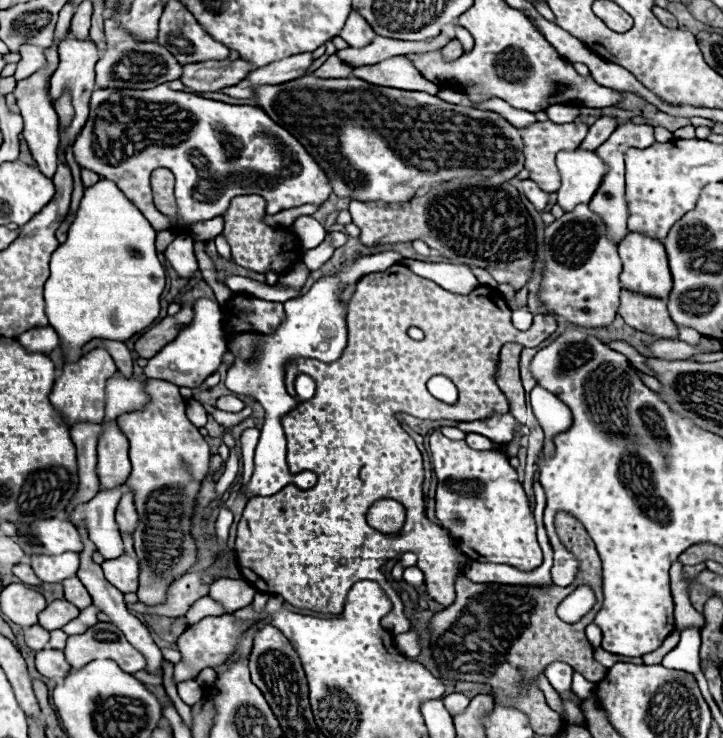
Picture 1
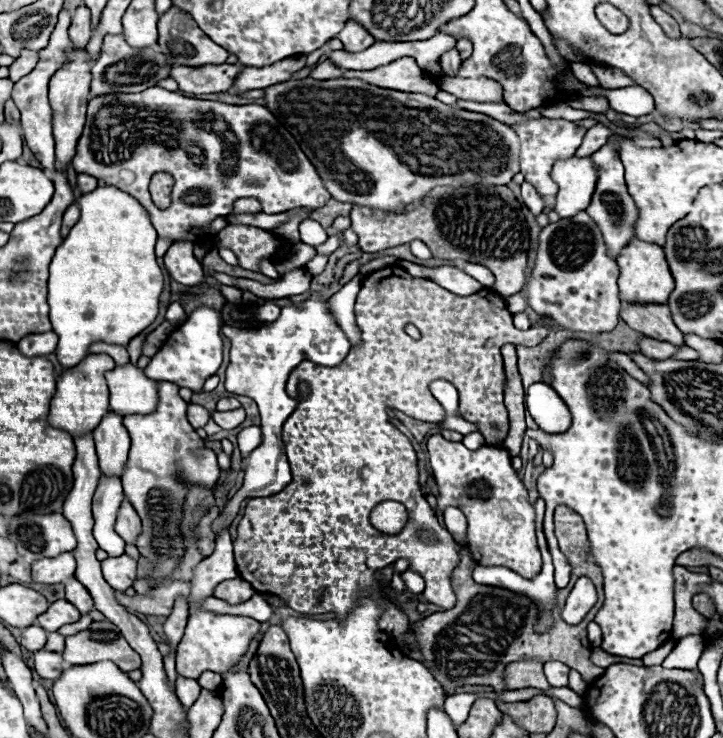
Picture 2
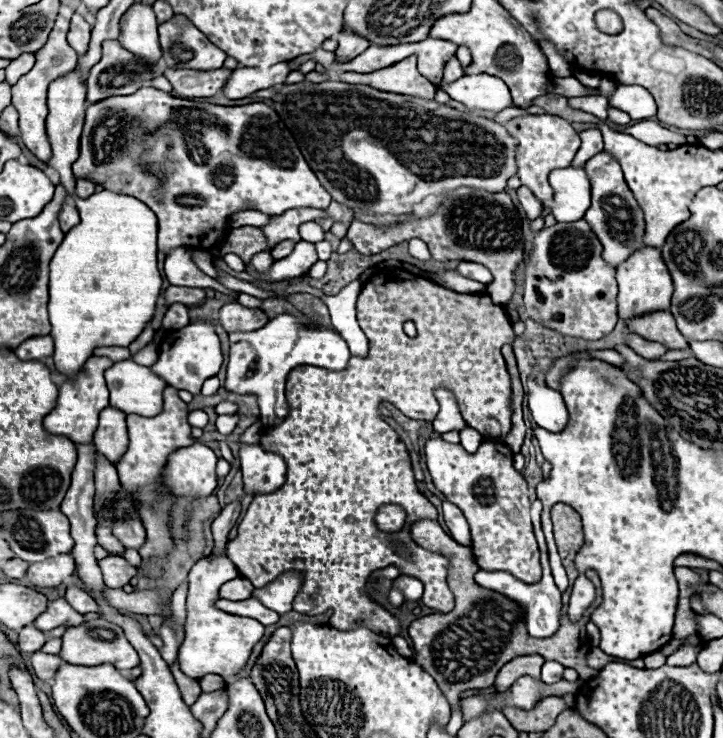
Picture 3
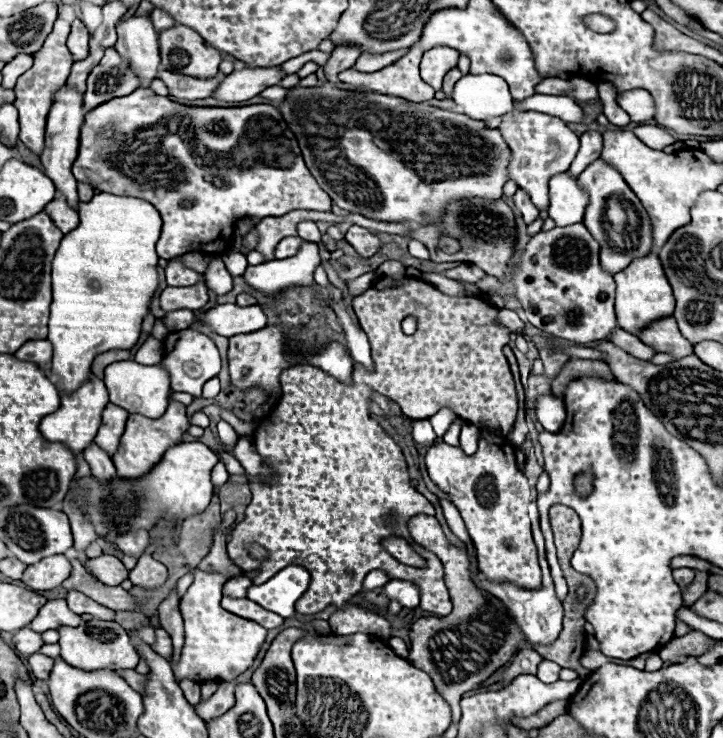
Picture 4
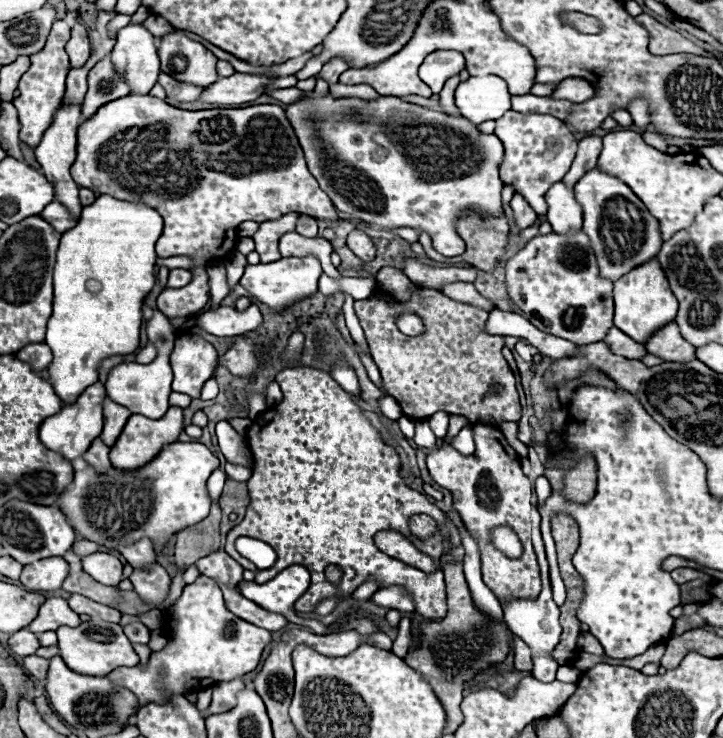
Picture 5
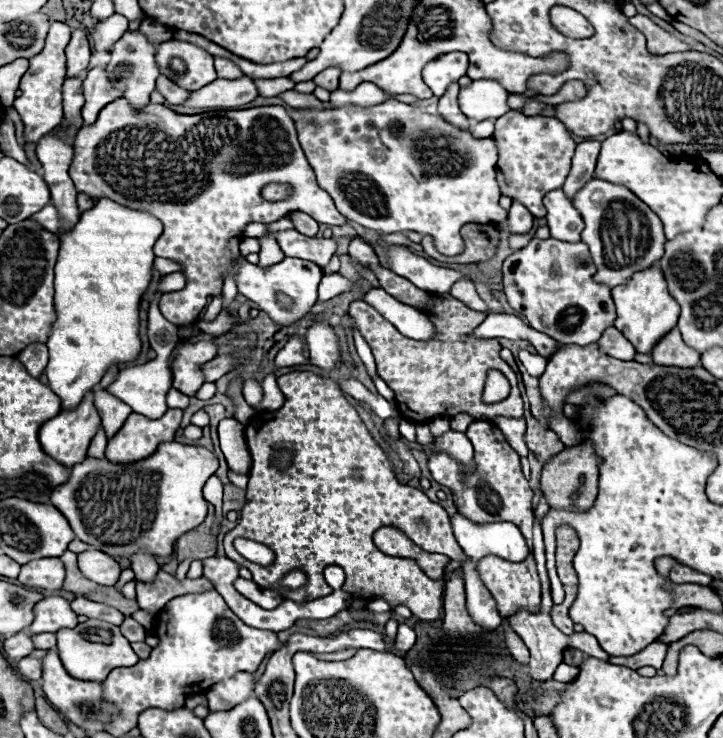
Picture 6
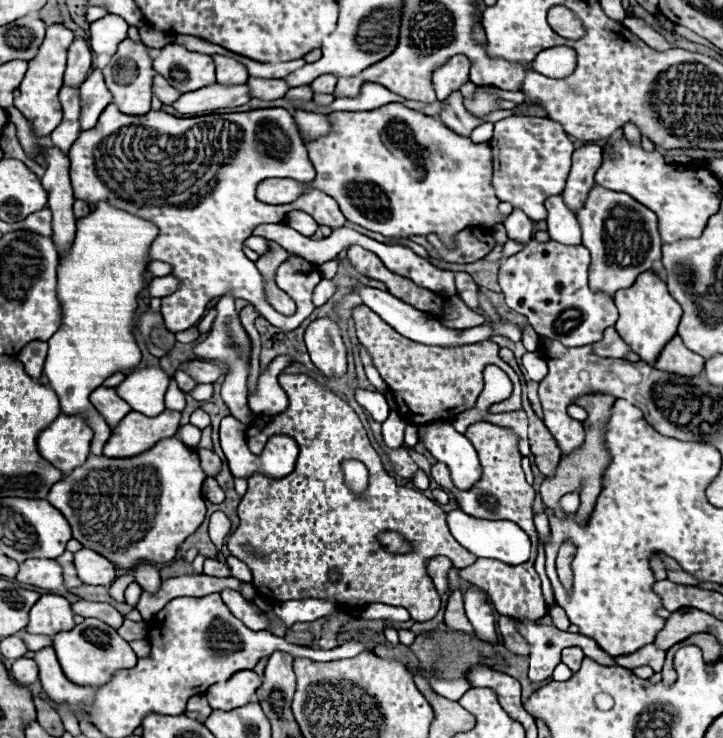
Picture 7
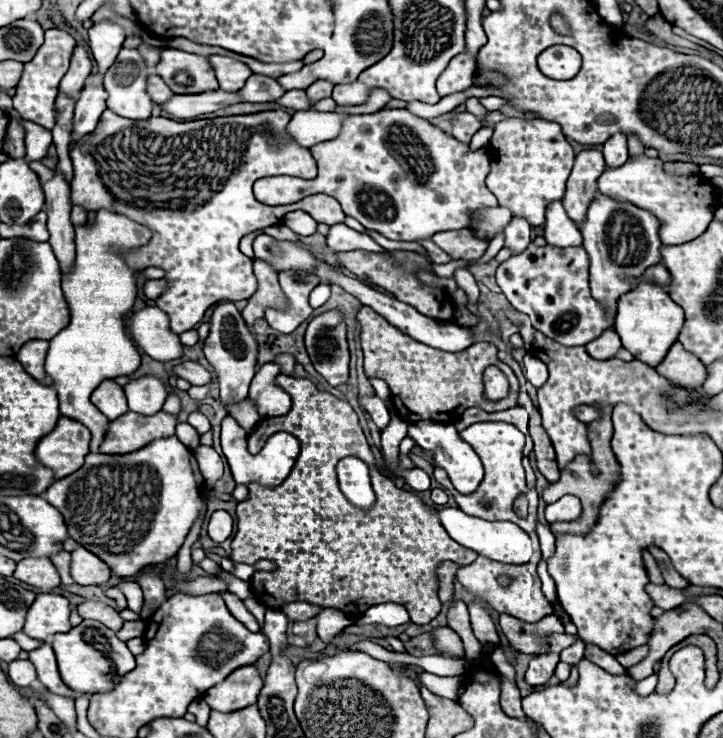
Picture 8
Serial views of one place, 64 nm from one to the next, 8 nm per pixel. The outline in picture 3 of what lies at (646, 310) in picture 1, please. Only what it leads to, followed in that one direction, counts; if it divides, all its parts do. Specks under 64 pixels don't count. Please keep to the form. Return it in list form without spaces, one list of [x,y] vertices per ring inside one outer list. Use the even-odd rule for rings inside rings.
[[[668,310],[648,312],[648,316],[636,316],[636,320],[628,320],[628,328],[646,340],[662,342],[672,350],[688,346],[688,340],[678,332],[674,316]]]

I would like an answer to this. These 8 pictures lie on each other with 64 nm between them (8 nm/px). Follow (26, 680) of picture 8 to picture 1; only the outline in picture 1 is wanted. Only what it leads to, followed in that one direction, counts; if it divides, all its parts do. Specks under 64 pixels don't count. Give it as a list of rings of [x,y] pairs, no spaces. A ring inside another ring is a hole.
[[[62,650],[36,652],[36,668],[42,676],[52,678],[52,680],[62,680],[72,670],[72,666],[66,662],[66,656]]]

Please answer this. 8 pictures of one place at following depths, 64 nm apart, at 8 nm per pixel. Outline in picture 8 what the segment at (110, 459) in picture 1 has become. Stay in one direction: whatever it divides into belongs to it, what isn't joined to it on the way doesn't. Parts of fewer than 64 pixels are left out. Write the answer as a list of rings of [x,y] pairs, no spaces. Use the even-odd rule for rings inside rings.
[[[104,380],[90,396],[92,404],[112,422],[128,412],[128,404],[122,392],[122,386],[118,386],[114,380]]]

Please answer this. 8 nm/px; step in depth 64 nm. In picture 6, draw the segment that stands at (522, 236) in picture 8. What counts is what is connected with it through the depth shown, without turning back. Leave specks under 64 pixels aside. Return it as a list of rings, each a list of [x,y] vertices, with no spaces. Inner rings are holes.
[[[514,200],[510,206],[510,212],[508,212],[510,232],[512,234],[524,234],[524,232],[532,230],[532,224],[534,224],[534,216],[522,204],[516,204],[516,200]]]

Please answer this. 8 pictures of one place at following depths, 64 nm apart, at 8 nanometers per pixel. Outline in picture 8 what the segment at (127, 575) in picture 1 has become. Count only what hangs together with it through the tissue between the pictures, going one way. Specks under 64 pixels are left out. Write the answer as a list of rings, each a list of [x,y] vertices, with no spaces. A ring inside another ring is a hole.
[[[76,548],[72,552],[70,572],[74,582],[82,586],[106,584],[112,578],[112,570],[108,568],[108,564],[104,564],[104,560],[100,560],[98,556],[92,556],[92,552],[88,552],[86,548]]]

